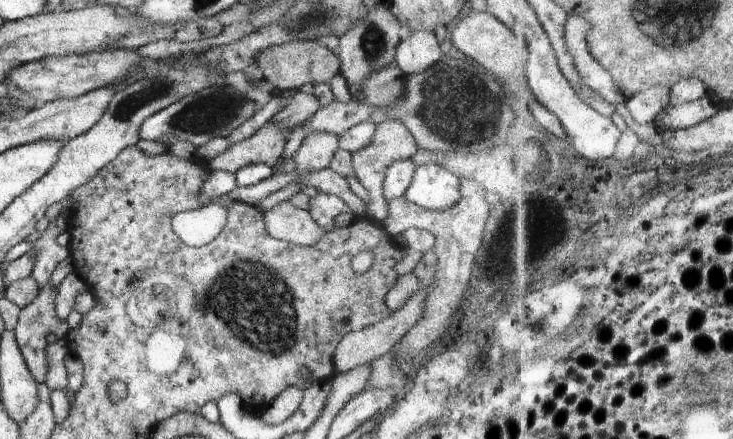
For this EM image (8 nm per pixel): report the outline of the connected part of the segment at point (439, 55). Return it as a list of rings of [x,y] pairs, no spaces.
[[[411,32],[396,46],[395,63],[405,76],[420,74],[444,57],[445,46],[438,43],[433,32]]]

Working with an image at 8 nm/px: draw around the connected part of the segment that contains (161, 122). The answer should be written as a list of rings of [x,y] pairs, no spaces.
[[[220,81],[204,88],[202,92],[186,95],[182,100],[144,120],[138,130],[138,136],[142,140],[154,140],[163,145],[187,141],[200,148],[213,138],[231,136],[236,128],[246,124],[254,116],[254,112],[258,111],[259,107],[253,100],[235,88],[228,87],[226,82]]]

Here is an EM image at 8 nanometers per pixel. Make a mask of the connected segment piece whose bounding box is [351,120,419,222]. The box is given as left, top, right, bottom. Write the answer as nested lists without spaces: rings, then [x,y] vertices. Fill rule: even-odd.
[[[388,120],[376,125],[373,137],[374,145],[371,148],[360,148],[358,152],[351,153],[352,168],[356,172],[356,178],[368,190],[368,209],[370,217],[376,222],[382,222],[387,216],[387,204],[383,197],[383,179],[389,166],[398,160],[410,160],[416,152],[416,140],[406,127],[396,120]]]

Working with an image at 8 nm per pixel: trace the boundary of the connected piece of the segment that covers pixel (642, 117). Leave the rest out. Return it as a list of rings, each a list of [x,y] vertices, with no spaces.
[[[655,85],[630,97],[627,100],[627,108],[637,122],[642,124],[656,123],[656,118],[671,105],[672,91],[672,88]]]

